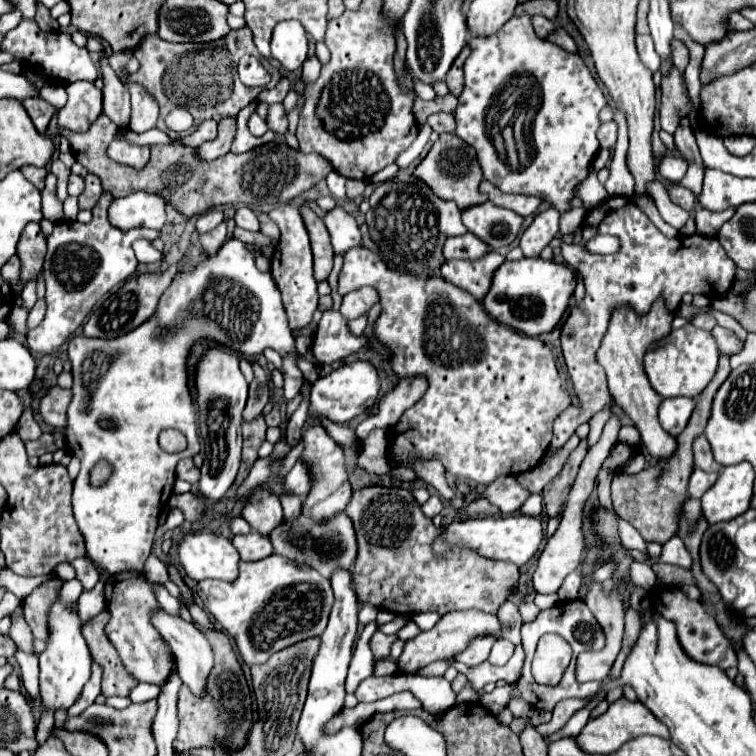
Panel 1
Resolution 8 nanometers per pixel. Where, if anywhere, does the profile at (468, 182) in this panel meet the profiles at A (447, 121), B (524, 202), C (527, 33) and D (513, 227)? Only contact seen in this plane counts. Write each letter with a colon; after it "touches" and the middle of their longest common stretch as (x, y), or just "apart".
A: touches (446, 132)
B: touches (482, 190)
C: touches (475, 152)
D: touches (474, 204)

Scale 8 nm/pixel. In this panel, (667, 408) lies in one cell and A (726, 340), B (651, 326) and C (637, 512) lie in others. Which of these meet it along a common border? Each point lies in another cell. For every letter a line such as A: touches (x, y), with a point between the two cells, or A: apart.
A: apart
B: touches (660, 422)
C: touches (689, 418)

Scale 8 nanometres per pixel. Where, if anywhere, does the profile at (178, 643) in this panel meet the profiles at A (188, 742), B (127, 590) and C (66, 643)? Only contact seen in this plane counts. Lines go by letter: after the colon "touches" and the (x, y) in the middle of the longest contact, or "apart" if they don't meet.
A: touches (212, 666)
B: touches (162, 637)
C: apart

